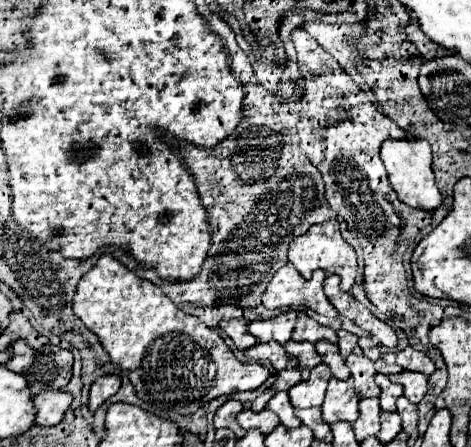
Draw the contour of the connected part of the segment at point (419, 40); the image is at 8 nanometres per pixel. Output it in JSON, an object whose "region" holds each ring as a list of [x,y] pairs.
{"region":[[[414,18],[410,20],[410,26],[406,28],[406,36],[408,40],[418,48],[418,52],[422,54],[424,60],[432,60],[432,58],[438,58],[438,56],[446,56],[446,54],[454,54],[454,52],[446,52],[446,48],[442,46],[436,46],[432,40],[428,40],[422,32],[420,32],[420,26],[414,22]]]}

